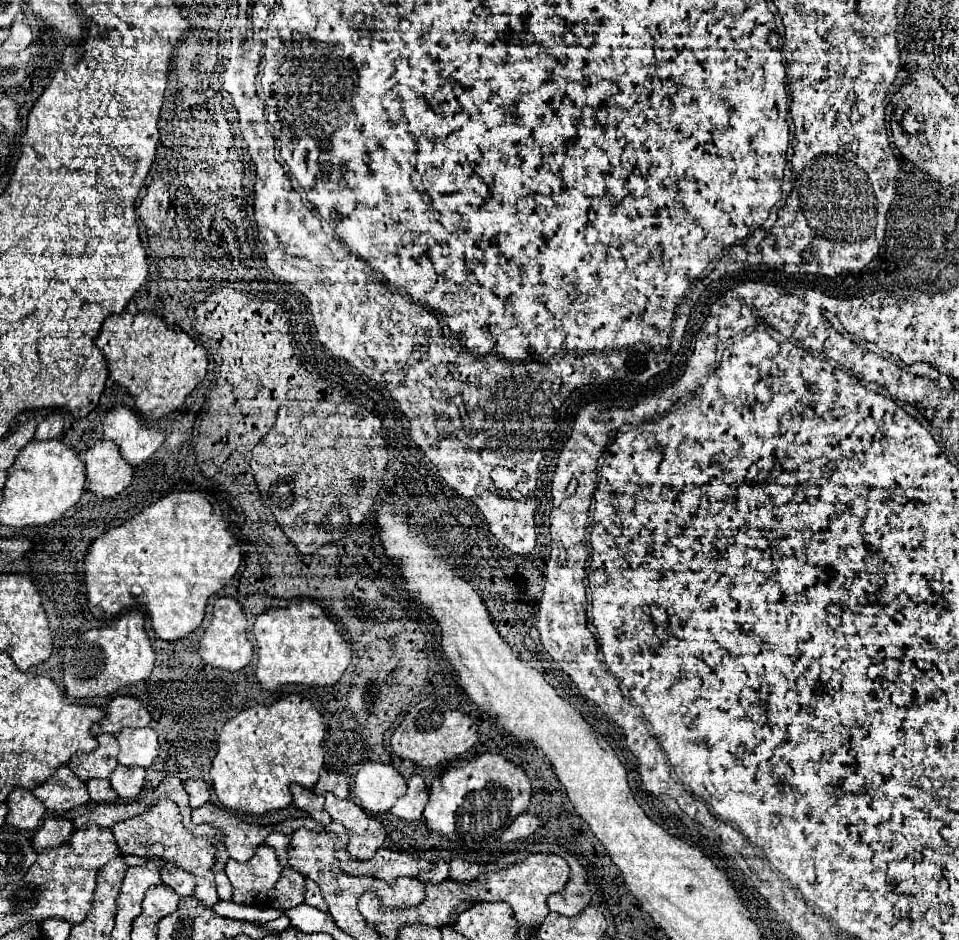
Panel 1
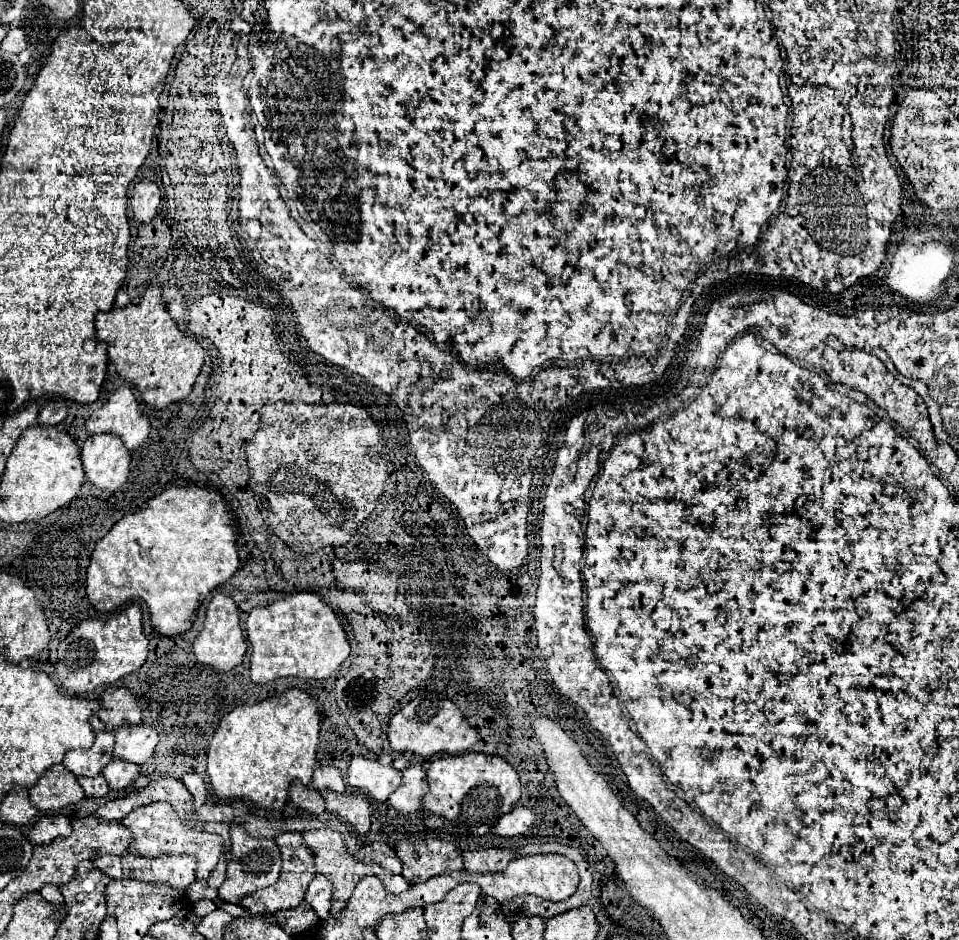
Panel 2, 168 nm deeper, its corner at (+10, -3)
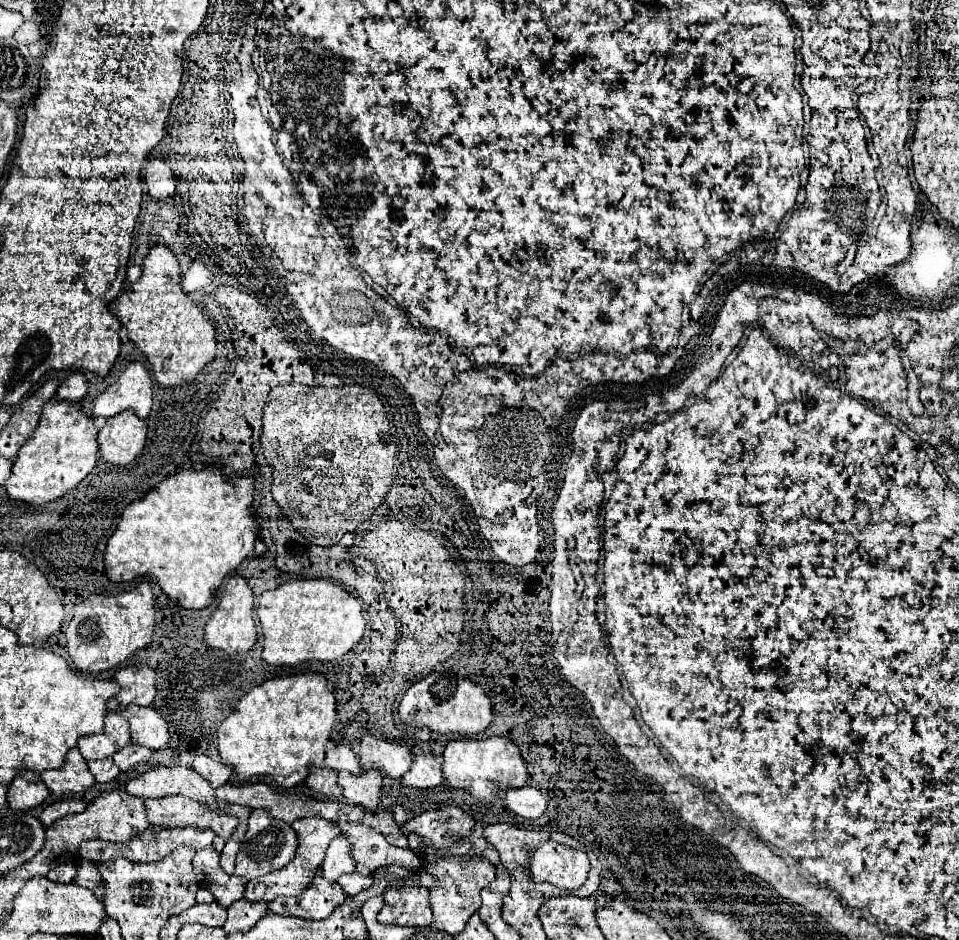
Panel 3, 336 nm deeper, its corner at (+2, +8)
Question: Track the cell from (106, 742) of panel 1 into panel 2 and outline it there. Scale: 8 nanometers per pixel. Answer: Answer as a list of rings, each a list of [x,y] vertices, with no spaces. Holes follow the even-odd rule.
[[[96,733],[96,741],[92,747],[68,751],[62,765],[76,777],[96,777],[112,761],[112,745],[112,733]]]

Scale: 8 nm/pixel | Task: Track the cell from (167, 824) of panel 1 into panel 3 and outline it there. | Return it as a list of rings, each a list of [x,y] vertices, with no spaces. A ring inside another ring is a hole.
[[[164,796],[146,800],[148,820],[152,824],[162,826],[196,826],[196,828],[212,828],[218,836],[230,838],[238,826],[238,818],[230,814],[216,814],[198,802],[184,796]]]

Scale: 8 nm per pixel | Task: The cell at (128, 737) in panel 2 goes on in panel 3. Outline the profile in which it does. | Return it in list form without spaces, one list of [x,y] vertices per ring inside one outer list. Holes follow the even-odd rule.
[[[130,704],[126,710],[122,710],[122,716],[126,716],[126,720],[130,722],[132,742],[144,744],[152,750],[164,748],[168,744],[168,724],[152,706]]]

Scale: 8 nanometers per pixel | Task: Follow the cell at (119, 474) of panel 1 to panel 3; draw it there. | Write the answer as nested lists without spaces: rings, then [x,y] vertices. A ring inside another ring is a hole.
[[[132,410],[106,420],[98,434],[100,456],[116,466],[130,464],[146,444],[148,426]]]

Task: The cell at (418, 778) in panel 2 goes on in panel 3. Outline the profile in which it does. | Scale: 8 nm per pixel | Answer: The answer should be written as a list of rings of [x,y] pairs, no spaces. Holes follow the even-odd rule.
[[[418,754],[412,760],[412,768],[404,776],[406,786],[414,788],[432,788],[442,782],[442,766],[434,754]]]

